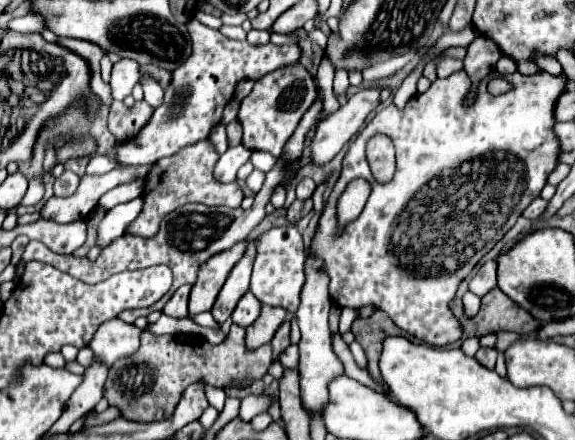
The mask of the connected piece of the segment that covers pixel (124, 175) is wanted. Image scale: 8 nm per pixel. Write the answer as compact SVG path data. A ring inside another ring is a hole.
M154 162L152 164L142 164L142 166L118 164L108 174L82 176L80 186L72 196L68 196L68 198L52 196L44 204L44 208L40 210L42 218L48 218L48 220L54 220L54 222L60 222L60 224L74 222L74 220L84 220L96 208L102 194L106 194L108 190L112 190L112 188L124 184L124 182L132 182L136 178L146 178L152 168L154 168Z

